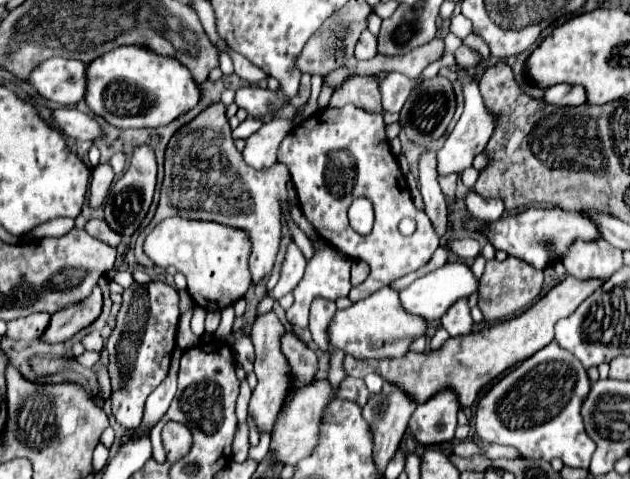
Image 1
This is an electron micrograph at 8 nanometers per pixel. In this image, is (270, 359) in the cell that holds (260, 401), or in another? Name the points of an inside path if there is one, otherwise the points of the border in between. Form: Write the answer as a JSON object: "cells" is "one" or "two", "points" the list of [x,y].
{"cells":"one","points":[[272,380]]}

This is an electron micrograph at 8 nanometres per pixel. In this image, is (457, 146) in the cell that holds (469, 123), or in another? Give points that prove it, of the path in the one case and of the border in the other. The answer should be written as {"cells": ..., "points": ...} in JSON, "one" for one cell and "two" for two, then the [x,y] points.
{"cells":"one","points":[[468,139]]}

